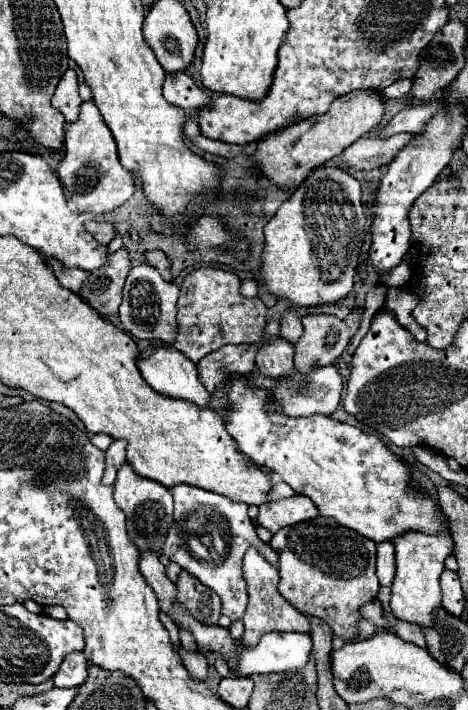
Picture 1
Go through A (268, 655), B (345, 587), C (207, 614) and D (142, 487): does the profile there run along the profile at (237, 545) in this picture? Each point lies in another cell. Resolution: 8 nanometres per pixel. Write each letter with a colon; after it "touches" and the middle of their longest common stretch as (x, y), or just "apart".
A: apart
B: touches (276, 552)
C: touches (206, 586)
D: touches (173, 521)

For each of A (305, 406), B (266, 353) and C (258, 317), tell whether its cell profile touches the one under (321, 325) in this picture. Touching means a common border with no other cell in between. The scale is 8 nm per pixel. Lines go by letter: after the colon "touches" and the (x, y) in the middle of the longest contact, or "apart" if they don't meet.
A: touches (313, 368)
B: touches (293, 357)
C: apart

